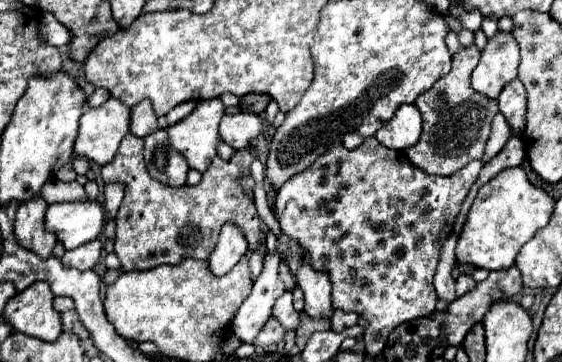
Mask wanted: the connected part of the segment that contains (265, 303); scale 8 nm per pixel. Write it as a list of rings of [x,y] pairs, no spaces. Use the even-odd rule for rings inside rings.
[[[279,253],[267,255],[263,271],[255,281],[251,295],[241,303],[237,317],[231,323],[231,331],[241,339],[241,343],[253,343],[259,331],[271,317],[271,309],[285,293],[283,281],[279,279]]]

